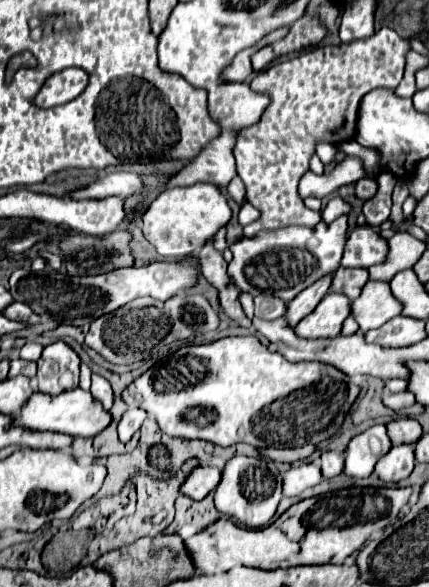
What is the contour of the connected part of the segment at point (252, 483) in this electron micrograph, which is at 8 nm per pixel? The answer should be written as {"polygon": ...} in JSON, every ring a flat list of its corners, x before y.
{"polygon":[[234,456,224,472,218,488,214,490,216,510,236,518,240,524,248,528,264,528,276,514,278,502,282,500,282,474,272,460,264,458,248,458,248,456]]}

